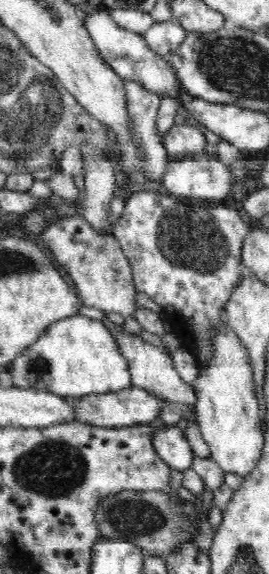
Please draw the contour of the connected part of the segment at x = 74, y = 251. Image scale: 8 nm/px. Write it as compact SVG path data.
M76 215L68 217L68 219L62 219L59 223L52 225L50 229L44 231L43 238L38 241L42 241L44 249L48 249L52 253L52 257L56 259L56 265L70 277L70 281L74 283L74 289L76 289L82 305L100 310L102 316L108 313L120 313L124 318L134 317L134 310L138 307L135 303L137 289L133 282L134 275L128 258L124 255L120 244L114 237L99 234L92 227L92 224L88 223L88 220L81 215Z

